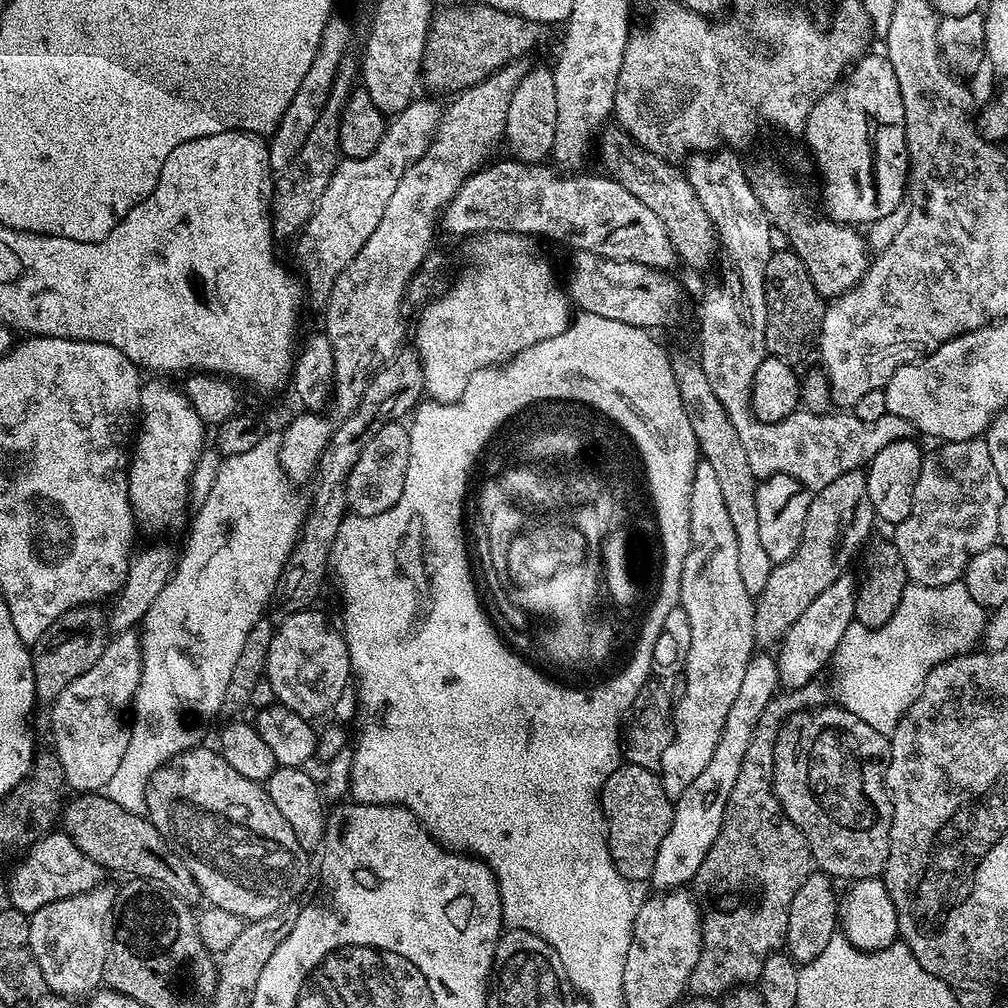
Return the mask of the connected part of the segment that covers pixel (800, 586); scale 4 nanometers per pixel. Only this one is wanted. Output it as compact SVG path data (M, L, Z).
M859 468L834 478L830 486L819 489L813 495L806 510L798 550L786 562L772 565L770 578L755 601L754 638L761 649L768 650L771 644L779 645L810 602L849 571L848 563L855 558L856 551L858 556L869 543L873 535L872 520L876 519L868 493L868 478Z

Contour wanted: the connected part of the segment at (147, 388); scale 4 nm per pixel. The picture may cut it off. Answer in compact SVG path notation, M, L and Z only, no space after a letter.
M152 378L140 389L138 431L128 465L128 497L135 523L150 520L150 534L168 532L184 520L192 475L200 455L205 452L204 420L179 387Z

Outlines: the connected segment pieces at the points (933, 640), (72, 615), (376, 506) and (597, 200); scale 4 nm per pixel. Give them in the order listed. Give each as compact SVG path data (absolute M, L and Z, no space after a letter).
M964 582L946 586L908 583L906 590L902 590L902 602L898 602L898 610L894 610L894 618L890 618L886 626L868 628L853 622L837 646L830 664L832 668L836 667L840 671L839 707L850 710L850 714L858 714L858 718L862 718L866 726L874 726L874 730L885 734L892 733L915 702L930 670L950 658L973 651L981 643L985 623L985 607L974 600Z
M83 604L81 608L71 608L62 618L55 620L51 626L31 645L32 654L32 677L36 687L36 700L51 702L74 682L98 658L102 658L104 648L110 639L110 631L106 623L106 612L96 604Z
M392 422L381 423L371 433L373 436L365 442L364 449L358 452L347 469L347 472L349 471L348 480L346 479L348 508L355 515L377 516L389 512L398 502L398 498L402 498L410 458L410 438L408 429L403 423L401 425L388 423Z
M509 159L473 172L443 209L443 231L463 238L483 232L545 236L556 244L569 244L577 253L589 252L615 262L641 263L659 270L677 266L676 250L661 219L610 175L564 175L555 167L544 168L543 163Z

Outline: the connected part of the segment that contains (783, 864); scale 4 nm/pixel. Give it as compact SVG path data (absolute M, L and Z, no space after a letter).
M815 678L801 688L781 691L773 696L766 710L762 710L762 718L758 718L756 729L752 731L750 738L750 746L746 748L746 758L742 762L738 782L728 799L723 826L699 867L695 878L696 886L710 898L713 908L709 912L707 909L706 917L701 923L702 950L688 985L689 991L697 997L720 998L735 987L748 986L759 981L766 958L779 951L787 941L790 905L802 882L806 882L806 878L814 870L814 861L802 830L794 826L794 822L790 822L788 813L782 810L776 793L772 791L774 746L780 727L788 717L829 703L828 692L819 682Z

